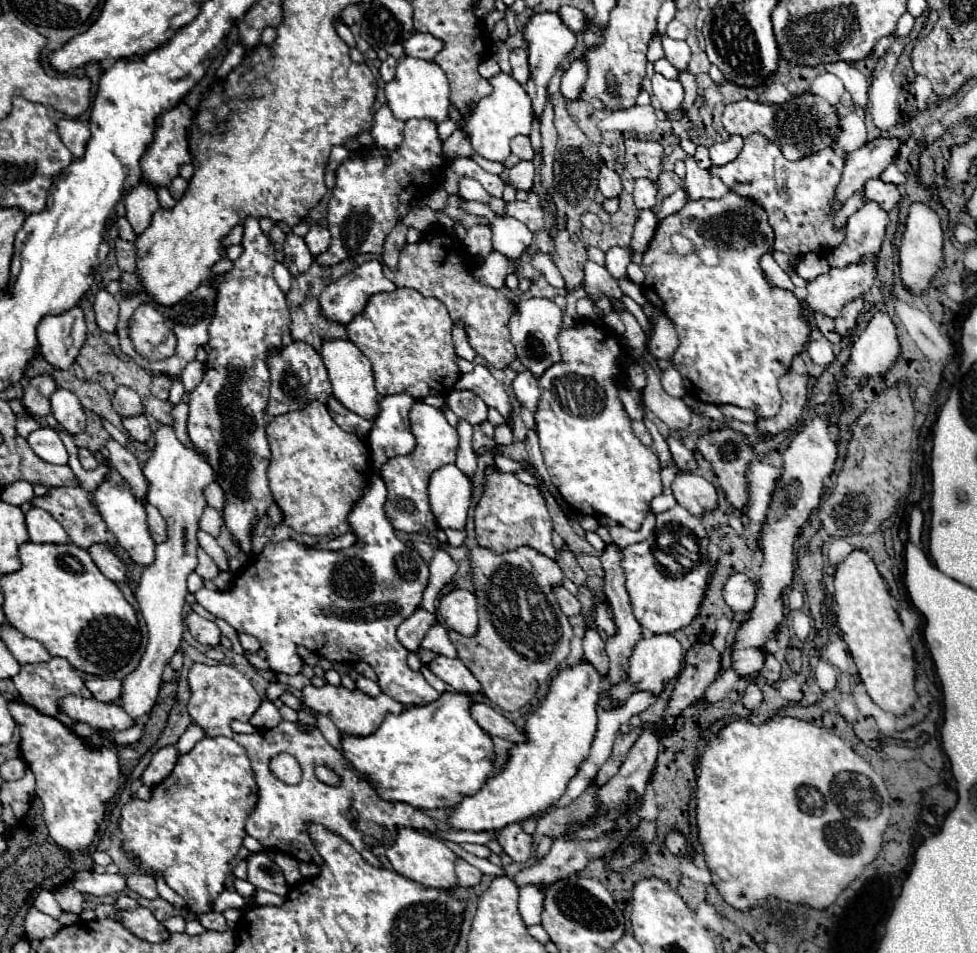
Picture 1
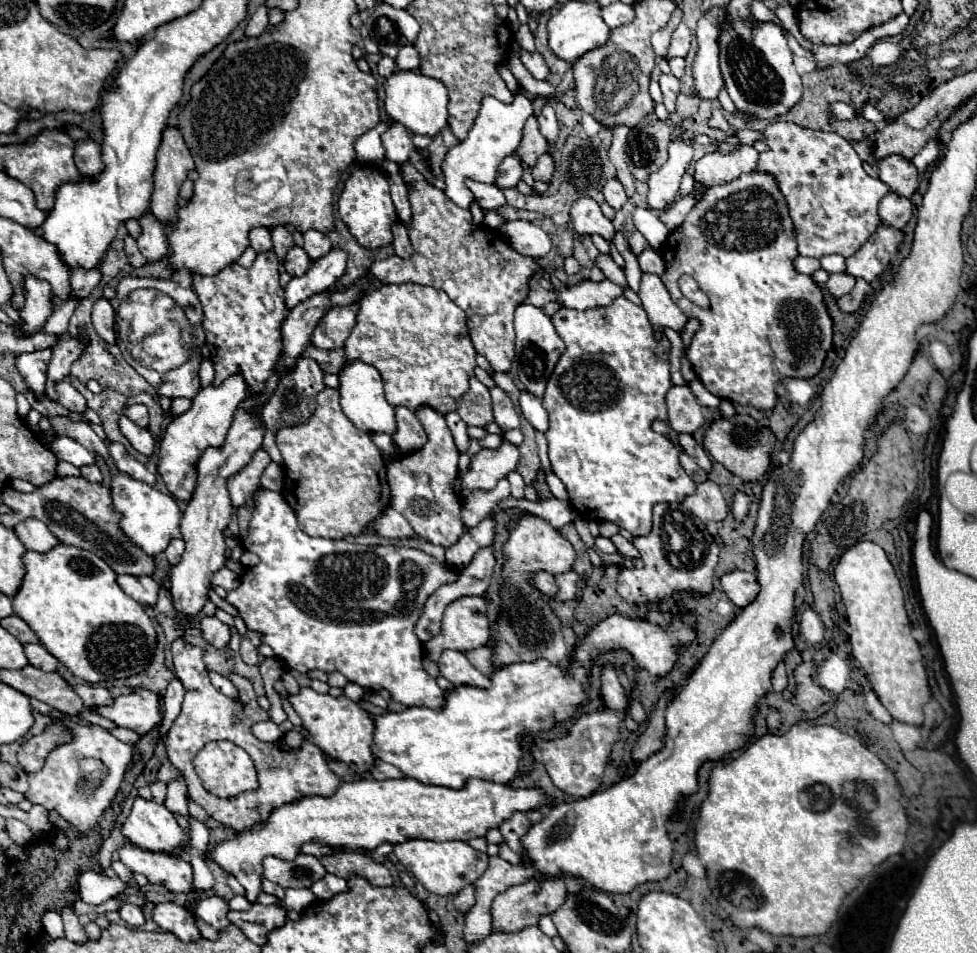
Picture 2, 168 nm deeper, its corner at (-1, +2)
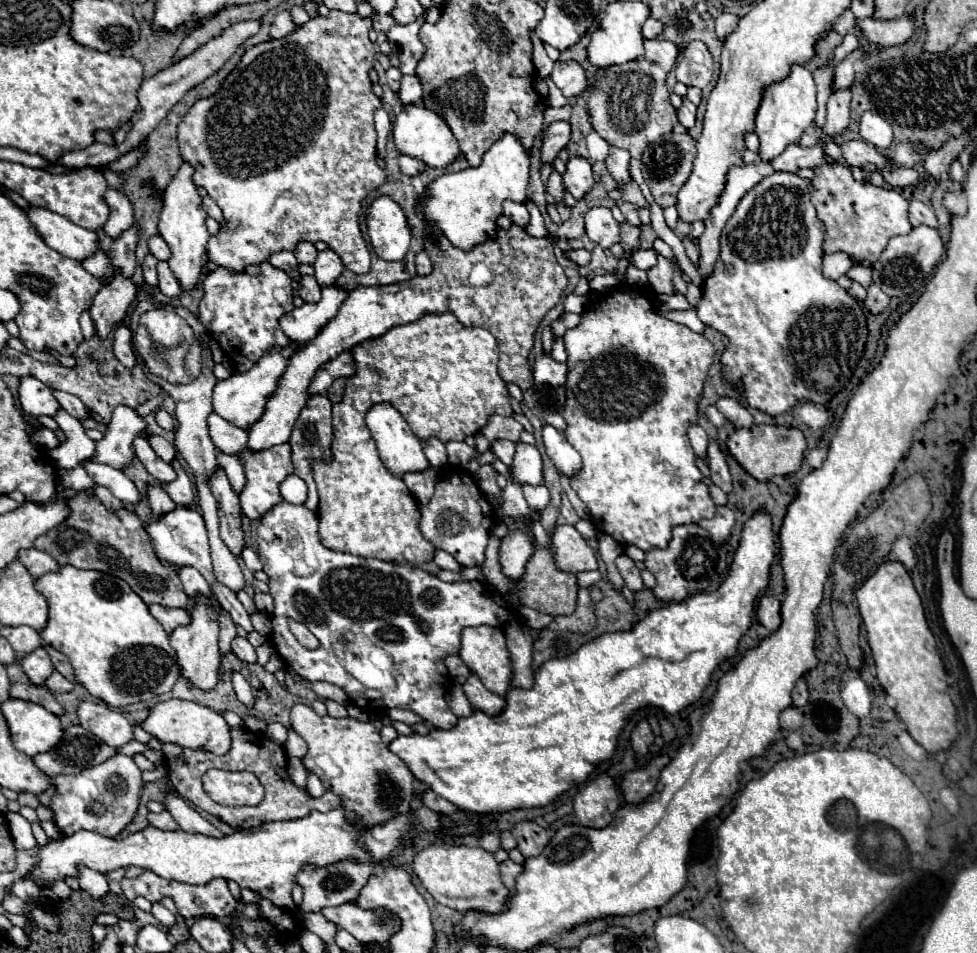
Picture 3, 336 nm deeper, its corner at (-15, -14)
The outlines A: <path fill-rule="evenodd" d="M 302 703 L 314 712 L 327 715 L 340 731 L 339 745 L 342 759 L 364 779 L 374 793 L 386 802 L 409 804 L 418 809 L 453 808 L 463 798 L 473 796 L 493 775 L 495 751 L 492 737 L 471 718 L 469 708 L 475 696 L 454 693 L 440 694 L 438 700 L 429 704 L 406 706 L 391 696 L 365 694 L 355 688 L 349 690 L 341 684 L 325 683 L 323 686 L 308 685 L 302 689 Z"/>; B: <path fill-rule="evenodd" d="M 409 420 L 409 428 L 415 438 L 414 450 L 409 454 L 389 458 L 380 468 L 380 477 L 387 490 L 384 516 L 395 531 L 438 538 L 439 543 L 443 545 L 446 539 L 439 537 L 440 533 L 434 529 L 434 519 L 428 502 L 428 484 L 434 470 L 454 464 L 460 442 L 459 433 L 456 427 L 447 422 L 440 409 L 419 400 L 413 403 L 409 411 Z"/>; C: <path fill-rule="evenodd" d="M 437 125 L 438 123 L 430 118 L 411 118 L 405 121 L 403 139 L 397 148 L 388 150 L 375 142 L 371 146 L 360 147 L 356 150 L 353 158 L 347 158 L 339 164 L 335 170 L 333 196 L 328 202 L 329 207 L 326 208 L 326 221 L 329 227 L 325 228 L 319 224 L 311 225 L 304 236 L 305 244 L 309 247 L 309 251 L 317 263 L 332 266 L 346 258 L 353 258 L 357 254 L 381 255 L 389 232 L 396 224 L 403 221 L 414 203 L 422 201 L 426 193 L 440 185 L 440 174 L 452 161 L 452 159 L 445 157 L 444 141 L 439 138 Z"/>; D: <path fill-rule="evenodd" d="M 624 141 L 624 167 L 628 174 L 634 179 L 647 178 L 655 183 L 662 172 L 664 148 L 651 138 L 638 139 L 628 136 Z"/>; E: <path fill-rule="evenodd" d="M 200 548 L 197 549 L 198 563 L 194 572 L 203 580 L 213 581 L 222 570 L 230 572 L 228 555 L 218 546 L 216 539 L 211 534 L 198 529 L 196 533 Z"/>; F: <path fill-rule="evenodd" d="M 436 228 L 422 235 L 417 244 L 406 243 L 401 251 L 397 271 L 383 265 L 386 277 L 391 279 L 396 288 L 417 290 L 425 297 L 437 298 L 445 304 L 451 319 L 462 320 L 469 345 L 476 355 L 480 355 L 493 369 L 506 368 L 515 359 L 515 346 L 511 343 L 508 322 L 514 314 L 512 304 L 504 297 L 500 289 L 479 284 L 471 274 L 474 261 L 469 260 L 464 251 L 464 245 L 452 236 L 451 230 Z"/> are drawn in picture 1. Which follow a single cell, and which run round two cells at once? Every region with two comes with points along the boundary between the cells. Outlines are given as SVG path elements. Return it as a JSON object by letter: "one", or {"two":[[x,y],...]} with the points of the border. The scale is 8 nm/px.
{"A":{"two":[[408,706],[403,711],[388,713],[370,733],[340,733]]},"B":"one","C":{"two":[[328,228],[330,244],[323,253],[319,253],[315,257]]},"D":"one","E":{"two":[[200,548],[216,563],[220,570]]},"F":"one"}

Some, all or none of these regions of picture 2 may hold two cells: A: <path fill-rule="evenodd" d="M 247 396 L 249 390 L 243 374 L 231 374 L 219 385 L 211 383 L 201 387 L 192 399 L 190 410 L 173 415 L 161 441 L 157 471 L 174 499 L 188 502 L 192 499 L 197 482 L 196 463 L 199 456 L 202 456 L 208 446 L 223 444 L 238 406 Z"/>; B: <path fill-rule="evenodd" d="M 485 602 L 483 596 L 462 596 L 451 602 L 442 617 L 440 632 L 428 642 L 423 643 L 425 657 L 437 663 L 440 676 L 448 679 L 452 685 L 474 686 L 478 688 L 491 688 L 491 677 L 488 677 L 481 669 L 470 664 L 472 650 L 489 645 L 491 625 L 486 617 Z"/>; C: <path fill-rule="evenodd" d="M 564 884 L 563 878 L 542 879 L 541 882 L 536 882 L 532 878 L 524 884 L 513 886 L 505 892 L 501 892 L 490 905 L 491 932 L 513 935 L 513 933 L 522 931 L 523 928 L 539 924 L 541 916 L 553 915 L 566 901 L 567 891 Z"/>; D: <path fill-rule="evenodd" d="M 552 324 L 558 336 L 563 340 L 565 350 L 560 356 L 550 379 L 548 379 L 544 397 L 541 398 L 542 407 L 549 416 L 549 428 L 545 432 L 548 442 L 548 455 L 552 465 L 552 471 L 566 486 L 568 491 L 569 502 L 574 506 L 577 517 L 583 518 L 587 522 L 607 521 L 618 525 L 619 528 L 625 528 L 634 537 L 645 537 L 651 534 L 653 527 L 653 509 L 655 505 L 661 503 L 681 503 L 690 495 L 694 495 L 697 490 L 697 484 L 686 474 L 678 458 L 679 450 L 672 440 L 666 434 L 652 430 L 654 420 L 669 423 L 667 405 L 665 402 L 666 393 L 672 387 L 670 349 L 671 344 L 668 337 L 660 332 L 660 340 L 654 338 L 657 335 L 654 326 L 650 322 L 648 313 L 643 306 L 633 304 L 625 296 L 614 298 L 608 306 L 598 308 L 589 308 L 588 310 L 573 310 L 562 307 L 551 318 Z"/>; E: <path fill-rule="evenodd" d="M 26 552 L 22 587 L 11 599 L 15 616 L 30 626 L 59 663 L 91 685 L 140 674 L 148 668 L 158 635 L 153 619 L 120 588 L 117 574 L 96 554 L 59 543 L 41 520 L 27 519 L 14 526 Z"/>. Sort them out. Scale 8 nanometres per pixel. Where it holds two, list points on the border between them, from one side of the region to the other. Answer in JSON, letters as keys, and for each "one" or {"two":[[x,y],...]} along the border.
{"A":"one","B":{"two":[[468,654],[453,649],[446,649],[439,656],[437,662]]},"C":"one","D":"one","E":{"two":[[59,543],[42,552],[26,551]]}}

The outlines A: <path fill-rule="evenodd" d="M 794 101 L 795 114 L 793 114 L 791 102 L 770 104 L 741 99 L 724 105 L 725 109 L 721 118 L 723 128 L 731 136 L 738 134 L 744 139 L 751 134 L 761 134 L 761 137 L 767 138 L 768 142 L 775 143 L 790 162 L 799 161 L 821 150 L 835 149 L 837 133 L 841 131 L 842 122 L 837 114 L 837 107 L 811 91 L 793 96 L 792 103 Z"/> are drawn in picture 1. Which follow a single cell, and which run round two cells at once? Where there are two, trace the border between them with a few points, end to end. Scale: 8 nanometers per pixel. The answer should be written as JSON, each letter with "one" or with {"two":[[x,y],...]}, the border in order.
{"A":"one"}

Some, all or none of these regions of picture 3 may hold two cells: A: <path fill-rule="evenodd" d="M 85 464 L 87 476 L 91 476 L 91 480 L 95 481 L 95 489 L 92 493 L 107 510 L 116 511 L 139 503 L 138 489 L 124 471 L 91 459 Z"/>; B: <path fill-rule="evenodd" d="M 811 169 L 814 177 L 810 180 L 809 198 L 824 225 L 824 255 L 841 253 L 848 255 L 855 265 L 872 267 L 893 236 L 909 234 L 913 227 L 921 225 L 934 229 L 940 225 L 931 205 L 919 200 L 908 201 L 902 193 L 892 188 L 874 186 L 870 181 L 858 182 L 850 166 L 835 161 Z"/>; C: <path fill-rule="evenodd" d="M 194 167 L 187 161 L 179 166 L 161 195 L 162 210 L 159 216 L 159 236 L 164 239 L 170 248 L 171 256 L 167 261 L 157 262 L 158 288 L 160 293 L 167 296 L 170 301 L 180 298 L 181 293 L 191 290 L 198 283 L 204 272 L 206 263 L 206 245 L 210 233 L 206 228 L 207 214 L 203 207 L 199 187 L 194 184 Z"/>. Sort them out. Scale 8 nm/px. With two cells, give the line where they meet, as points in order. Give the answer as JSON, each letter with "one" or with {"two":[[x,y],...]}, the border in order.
{"A":{"two":[[95,485],[104,485],[126,505]]},"B":{"two":[[909,201],[908,220],[913,226]]},"C":{"two":[[167,261],[167,265],[182,291]]}}

